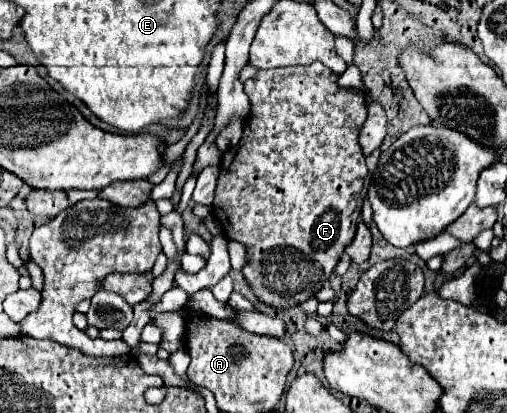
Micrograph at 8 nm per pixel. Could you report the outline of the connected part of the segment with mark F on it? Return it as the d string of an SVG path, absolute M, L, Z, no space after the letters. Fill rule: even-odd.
M314 62L310 66L288 66L288 68L258 70L256 76L246 80L246 84L244 84L244 92L248 94L250 104L252 104L252 116L246 120L242 140L238 144L238 150L236 150L230 166L226 170L220 170L212 212L220 220L220 226L222 226L224 234L230 240L236 240L236 242L246 246L246 264L242 268L242 274L246 276L246 282L248 282L250 290L254 292L254 296L262 304L268 304L268 306L274 306L274 308L298 306L304 300L312 298L322 288L322 284L334 272L344 248L352 242L356 226L358 226L358 218L360 218L360 212L362 212L364 178L368 174L368 168L366 168L366 162L364 162L362 148L358 144L358 132L360 132L360 128L366 120L366 106L364 106L366 94L338 88L336 80L338 80L338 74L330 72L330 68L326 68L324 64L318 64L318 62Z

